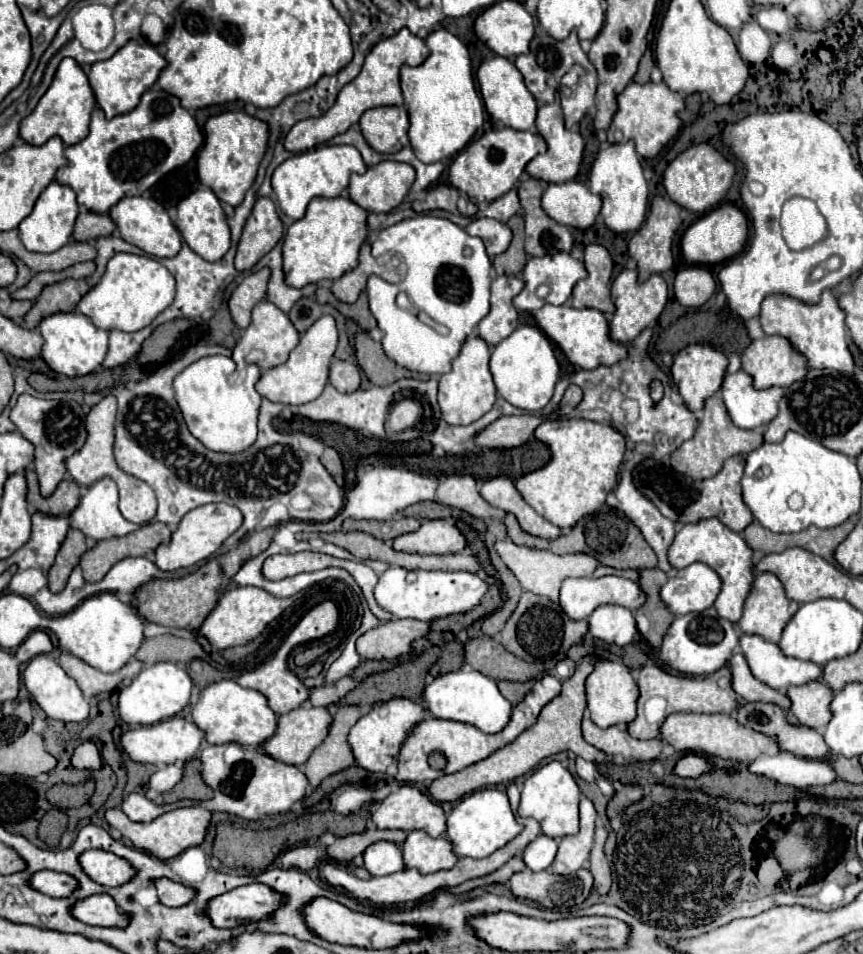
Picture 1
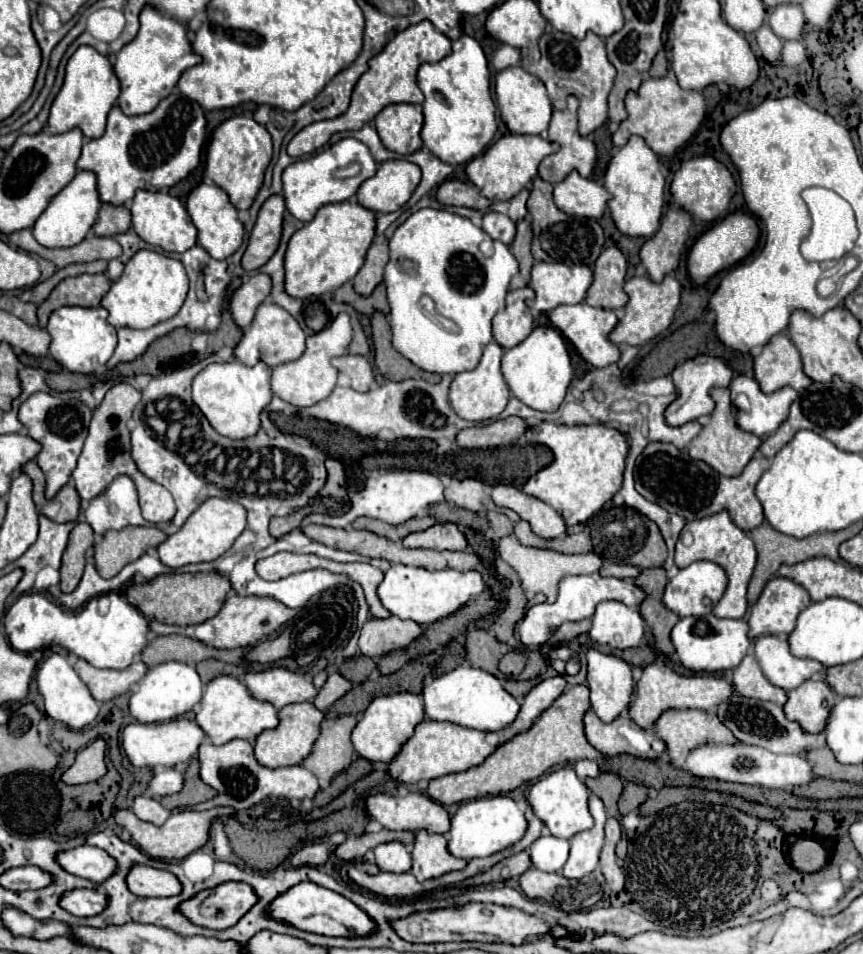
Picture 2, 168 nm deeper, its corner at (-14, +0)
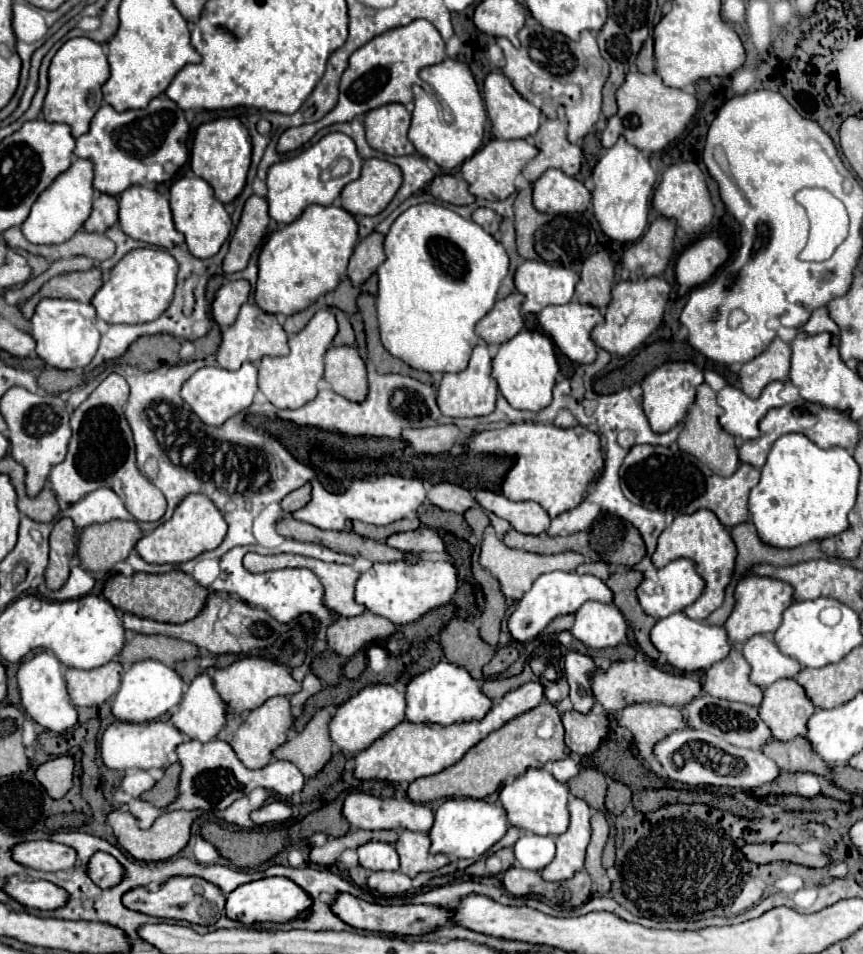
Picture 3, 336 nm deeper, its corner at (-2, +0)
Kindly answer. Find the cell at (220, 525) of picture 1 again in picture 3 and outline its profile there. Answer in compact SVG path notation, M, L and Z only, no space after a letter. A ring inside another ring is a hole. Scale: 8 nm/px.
M187 494L177 506L171 520L159 524L151 534L143 536L135 550L149 564L183 564L203 552L215 550L227 534L227 522L219 508L205 494Z

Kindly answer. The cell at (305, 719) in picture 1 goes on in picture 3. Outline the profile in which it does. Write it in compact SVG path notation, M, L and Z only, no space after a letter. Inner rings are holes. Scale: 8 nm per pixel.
M275 696L269 698L263 706L255 708L249 712L249 716L239 724L239 728L231 734L227 734L227 742L235 750L237 758L247 766L247 768L263 768L271 762L271 754L275 748L279 748L283 742L287 742L287 730L293 726L293 716L291 716L291 704L289 698L285 696Z

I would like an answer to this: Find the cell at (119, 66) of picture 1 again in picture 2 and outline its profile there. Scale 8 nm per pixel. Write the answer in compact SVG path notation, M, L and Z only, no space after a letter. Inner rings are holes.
M151 4L141 10L139 22L141 28L137 36L119 50L115 60L115 74L121 82L121 94L117 104L127 116L151 112L165 96L171 94L179 76L187 68L201 62L201 56L197 56L191 48L185 24L177 22L175 18L167 16L163 10Z

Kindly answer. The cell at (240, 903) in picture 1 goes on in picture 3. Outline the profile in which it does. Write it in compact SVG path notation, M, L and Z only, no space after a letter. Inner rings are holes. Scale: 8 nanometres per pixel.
M171 878L157 892L147 892L145 888L135 888L123 896L123 904L131 910L155 916L155 918L173 918L185 920L199 926L213 926L223 916L223 906L227 898L219 886L203 878Z

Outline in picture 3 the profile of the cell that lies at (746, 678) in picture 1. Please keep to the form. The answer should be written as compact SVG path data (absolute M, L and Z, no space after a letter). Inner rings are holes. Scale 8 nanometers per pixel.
M731 650L725 660L713 664L705 672L703 690L717 698L759 706L763 702L763 690L751 684L749 672L751 668L743 658L743 654Z

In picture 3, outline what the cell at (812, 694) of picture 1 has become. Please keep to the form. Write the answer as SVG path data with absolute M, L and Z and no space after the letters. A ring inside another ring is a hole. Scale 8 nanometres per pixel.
M777 680L765 688L759 716L771 728L773 738L787 742L807 734L807 718L817 706L807 698L797 680Z

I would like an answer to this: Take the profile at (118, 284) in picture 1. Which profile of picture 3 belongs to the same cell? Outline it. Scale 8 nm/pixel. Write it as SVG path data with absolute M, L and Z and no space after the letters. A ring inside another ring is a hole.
M137 248L127 252L109 272L109 280L93 296L97 316L109 324L145 324L159 318L173 300L177 260L157 248Z

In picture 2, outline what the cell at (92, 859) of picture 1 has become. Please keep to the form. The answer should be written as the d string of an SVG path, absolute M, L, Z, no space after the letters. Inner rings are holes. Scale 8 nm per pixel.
M77 846L65 852L55 854L59 866L67 870L69 874L93 880L93 882L103 882L111 876L111 870L115 870L115 862L103 854L97 846Z

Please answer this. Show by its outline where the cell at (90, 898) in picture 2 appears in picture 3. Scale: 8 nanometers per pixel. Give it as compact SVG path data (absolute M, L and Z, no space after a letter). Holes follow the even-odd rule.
M11 876L7 878L5 892L11 894L23 906L37 910L57 910L59 906L67 904L67 890L45 880L21 882L19 878Z

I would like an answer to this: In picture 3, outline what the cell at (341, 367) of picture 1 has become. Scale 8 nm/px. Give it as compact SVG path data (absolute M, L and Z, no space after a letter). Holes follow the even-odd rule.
M331 346L325 354L325 380L347 400L361 402L367 394L367 372L359 352L351 346Z

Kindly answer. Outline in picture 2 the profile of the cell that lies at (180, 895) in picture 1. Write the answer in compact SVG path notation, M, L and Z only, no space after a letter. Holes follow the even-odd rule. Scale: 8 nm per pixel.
M133 864L125 880L135 896L175 896L181 890L179 880L171 872L143 864Z

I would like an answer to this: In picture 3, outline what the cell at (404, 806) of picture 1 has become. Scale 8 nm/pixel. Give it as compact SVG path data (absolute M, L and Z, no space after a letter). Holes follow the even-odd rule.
M351 792L345 798L343 816L349 820L349 824L355 824L363 830L401 830L401 828L405 828L405 830L427 832L427 830L431 830L431 822L433 822L433 812L423 804L415 804L407 798L403 798L403 800L395 800L395 798L379 800L371 794L363 794L363 792Z

